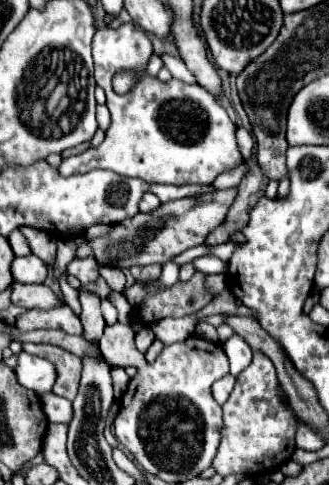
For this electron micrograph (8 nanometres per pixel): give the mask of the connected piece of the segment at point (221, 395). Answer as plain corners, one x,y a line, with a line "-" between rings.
225,375
223,379
215,381
211,385
211,393
213,393
213,399
223,405
227,399
229,399
229,393
233,391
233,385
235,385
235,377
233,375

